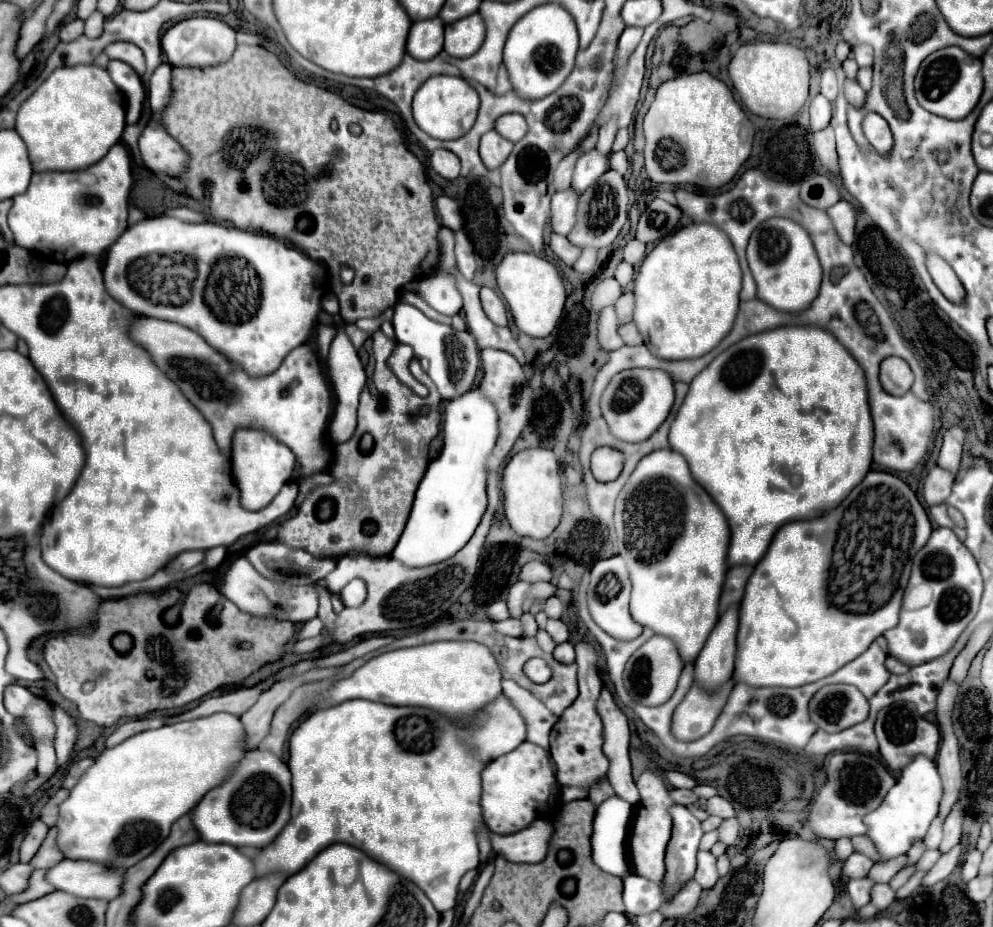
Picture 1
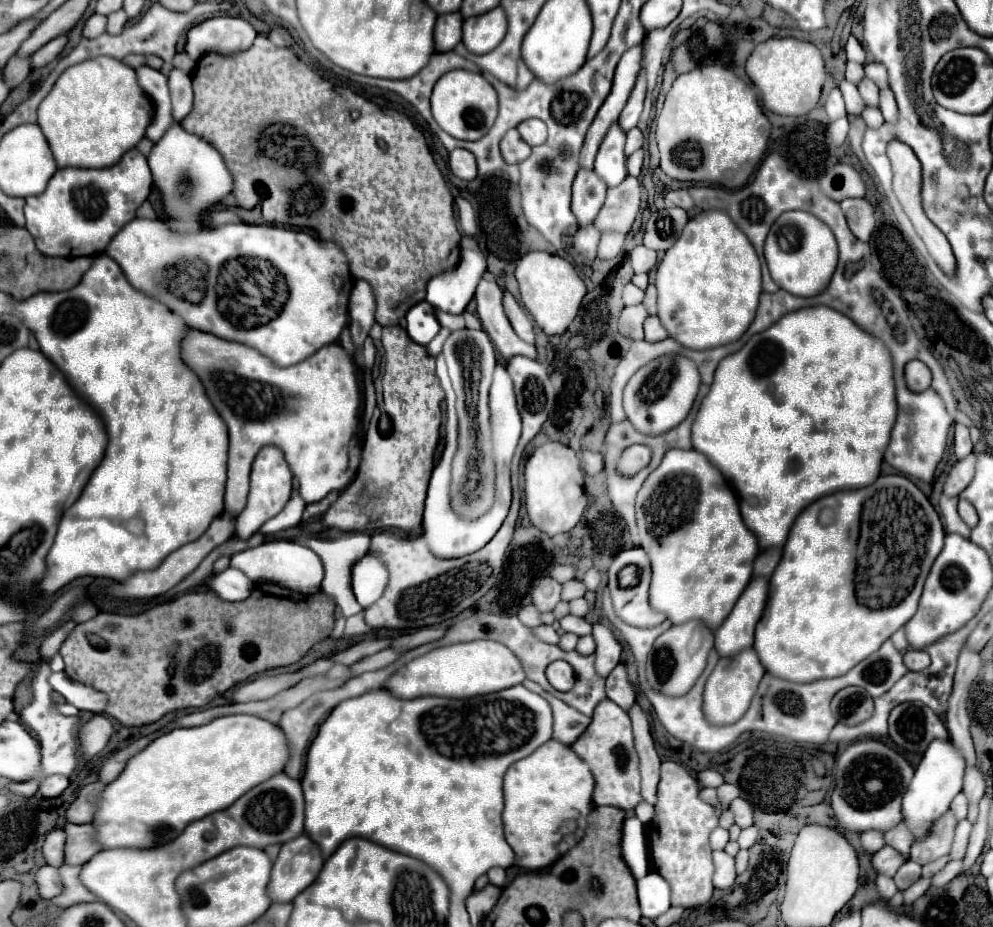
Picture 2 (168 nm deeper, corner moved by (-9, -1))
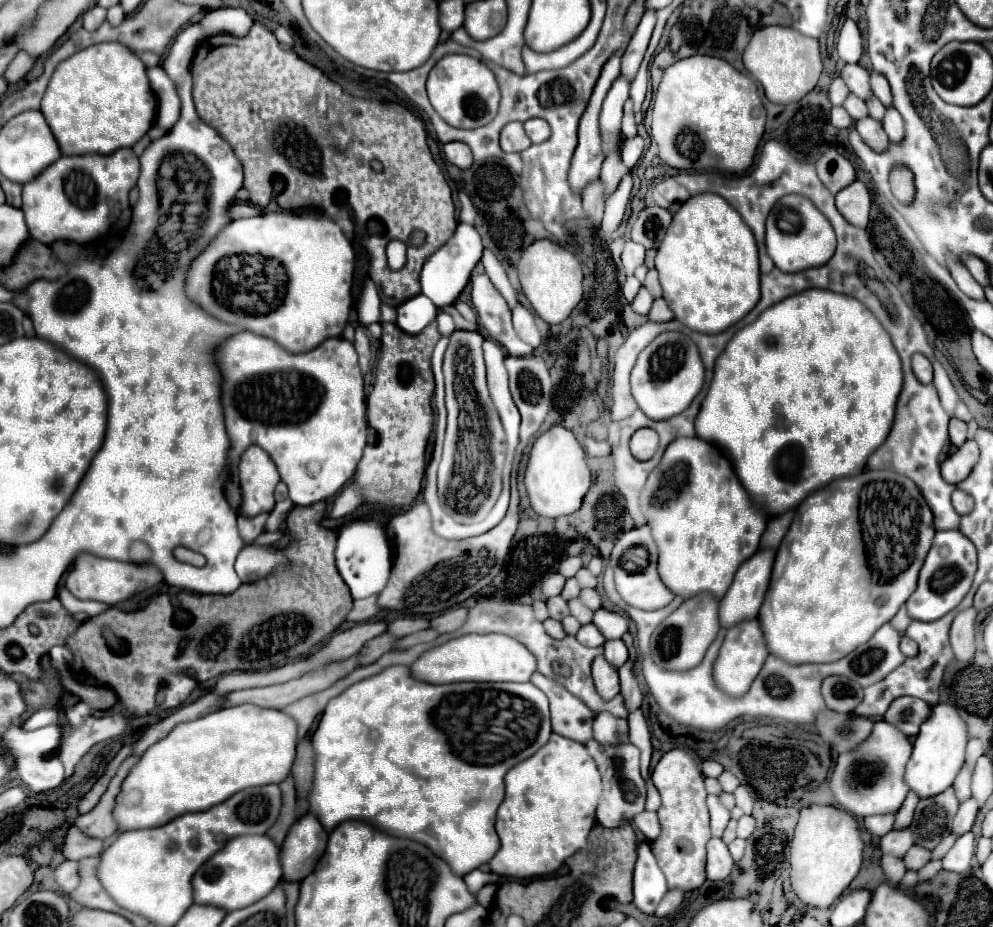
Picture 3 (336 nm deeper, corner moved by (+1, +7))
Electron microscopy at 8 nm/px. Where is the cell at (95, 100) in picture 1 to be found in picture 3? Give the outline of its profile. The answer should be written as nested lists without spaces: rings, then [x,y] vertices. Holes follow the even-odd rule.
[[[98,43],[74,53],[56,67],[42,97],[40,111],[52,129],[62,155],[108,155],[120,147],[132,147],[152,127],[156,115],[156,97],[148,85],[146,67],[128,47],[120,43]]]

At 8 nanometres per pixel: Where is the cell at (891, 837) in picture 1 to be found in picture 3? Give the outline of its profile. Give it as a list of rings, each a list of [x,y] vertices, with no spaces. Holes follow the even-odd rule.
[[[938,703],[932,707],[932,717],[924,721],[920,727],[920,733],[914,741],[912,757],[906,765],[904,781],[912,793],[916,793],[920,799],[934,797],[944,793],[956,779],[962,763],[964,763],[964,749],[966,749],[968,733],[966,723],[960,719],[958,709],[946,703]]]

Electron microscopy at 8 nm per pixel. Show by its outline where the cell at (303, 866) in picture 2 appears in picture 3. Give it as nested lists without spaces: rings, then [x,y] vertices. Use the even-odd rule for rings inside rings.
[[[314,815],[300,817],[288,831],[280,847],[280,865],[284,881],[302,881],[312,873],[316,861],[326,849],[328,833]]]

